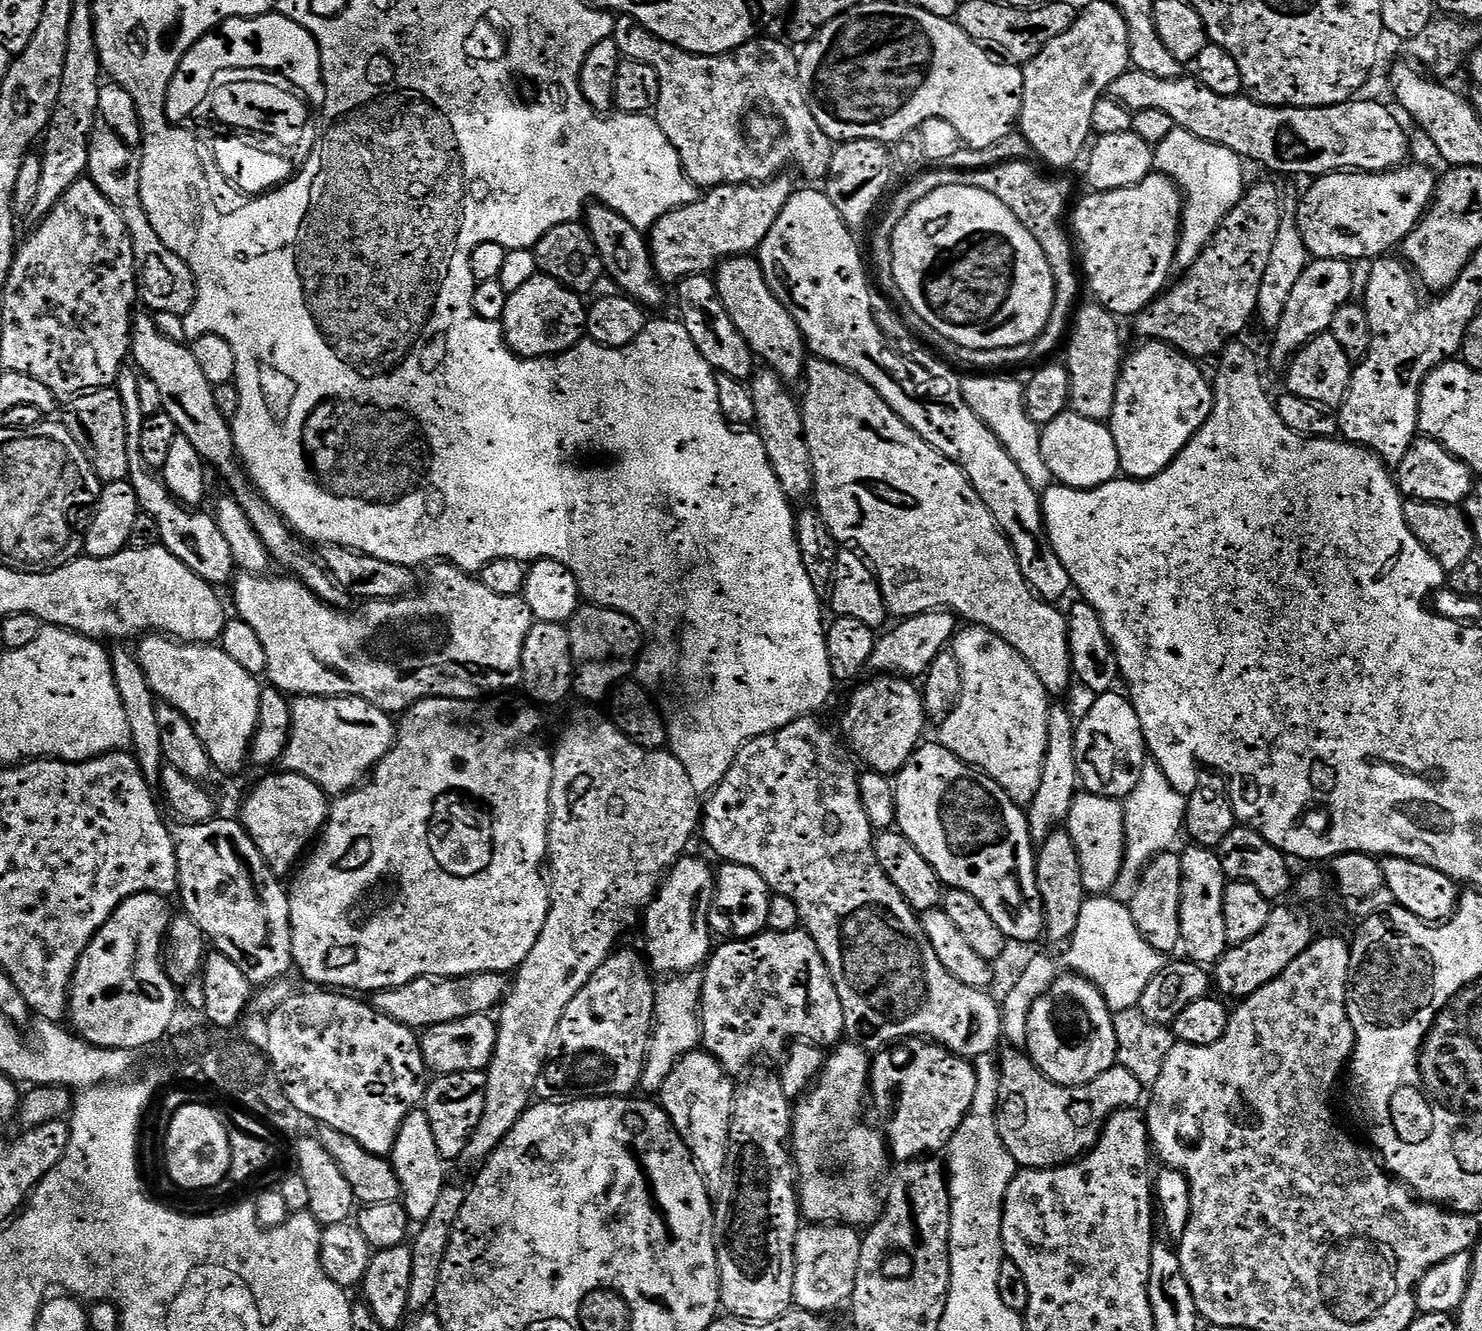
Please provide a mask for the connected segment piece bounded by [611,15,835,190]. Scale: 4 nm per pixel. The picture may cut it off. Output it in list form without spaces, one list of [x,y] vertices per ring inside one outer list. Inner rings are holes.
[[[622,15],[616,16],[616,25],[612,31],[611,39],[615,40],[621,57],[633,60],[634,62],[646,62],[650,66],[654,66],[654,70],[658,74],[658,82],[660,83],[660,93],[658,94],[658,102],[654,109],[654,119],[657,126],[662,130],[662,134],[666,134],[666,138],[670,138],[670,146],[674,146],[674,150],[678,150],[678,158],[682,162],[684,173],[688,175],[689,180],[691,180],[697,188],[701,190],[711,190],[720,188],[724,184],[751,184],[753,182],[771,180],[777,175],[778,169],[776,169],[776,163],[780,160],[779,149],[773,147],[766,152],[766,155],[761,154],[752,147],[747,135],[745,135],[746,117],[756,108],[754,107],[755,104],[769,104],[769,106],[773,108],[769,109],[771,109],[771,111],[782,121],[783,131],[786,133],[786,140],[788,138],[788,145],[785,146],[784,152],[800,168],[801,172],[810,179],[807,181],[816,182],[812,180],[816,180],[819,177],[820,180],[822,180],[827,177],[828,166],[830,161],[832,161],[835,145],[831,139],[822,138],[818,122],[812,117],[812,111],[808,105],[808,95],[804,93],[804,83],[800,81],[800,62],[797,53],[795,51],[792,53],[782,41],[757,38],[750,42],[746,42],[741,48],[735,48],[733,52],[723,52],[717,56],[700,56],[697,52],[687,52],[678,46],[674,46],[670,42],[666,42],[662,38],[658,38],[654,34],[650,34],[650,30],[634,26],[634,21],[631,16]]]

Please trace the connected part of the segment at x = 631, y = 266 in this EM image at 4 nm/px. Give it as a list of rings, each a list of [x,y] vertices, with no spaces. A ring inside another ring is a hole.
[[[589,203],[582,216],[590,238],[594,238],[594,246],[604,263],[604,271],[617,284],[619,291],[625,296],[643,304],[645,309],[653,310],[664,300],[664,288],[659,276],[656,275],[656,265],[652,259],[649,241],[645,233],[635,228],[622,214],[607,208],[605,204]]]

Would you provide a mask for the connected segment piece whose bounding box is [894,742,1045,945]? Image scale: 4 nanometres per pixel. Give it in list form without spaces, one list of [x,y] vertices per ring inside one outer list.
[[[924,742],[894,776],[894,787],[895,827],[934,866],[941,885],[974,894],[1008,940],[1031,945],[1045,935],[1028,817],[996,780],[960,760],[939,742]]]

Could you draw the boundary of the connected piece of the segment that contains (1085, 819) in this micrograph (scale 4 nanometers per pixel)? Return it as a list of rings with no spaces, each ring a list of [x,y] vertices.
[[[1077,791],[1070,806],[1066,831],[1078,850],[1078,866],[1082,870],[1082,886],[1088,894],[1108,894],[1123,868],[1124,858],[1124,806],[1098,794]]]

